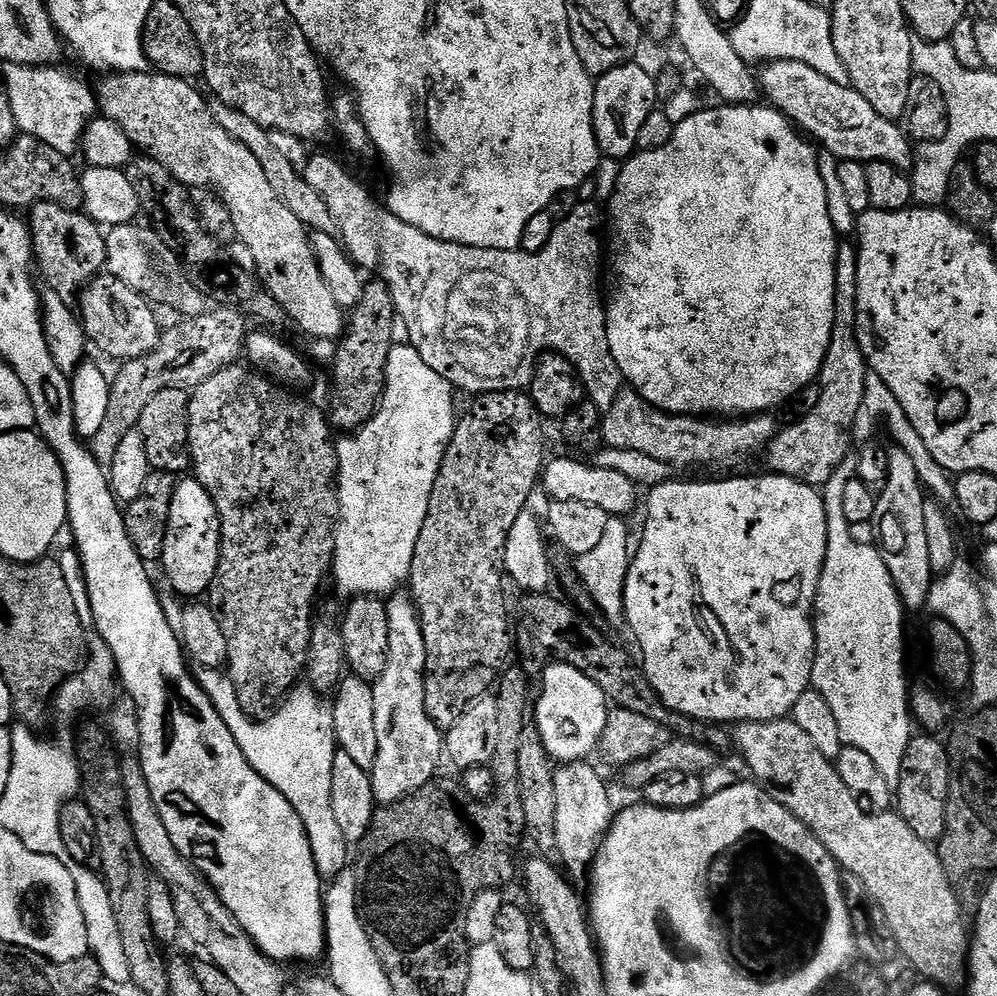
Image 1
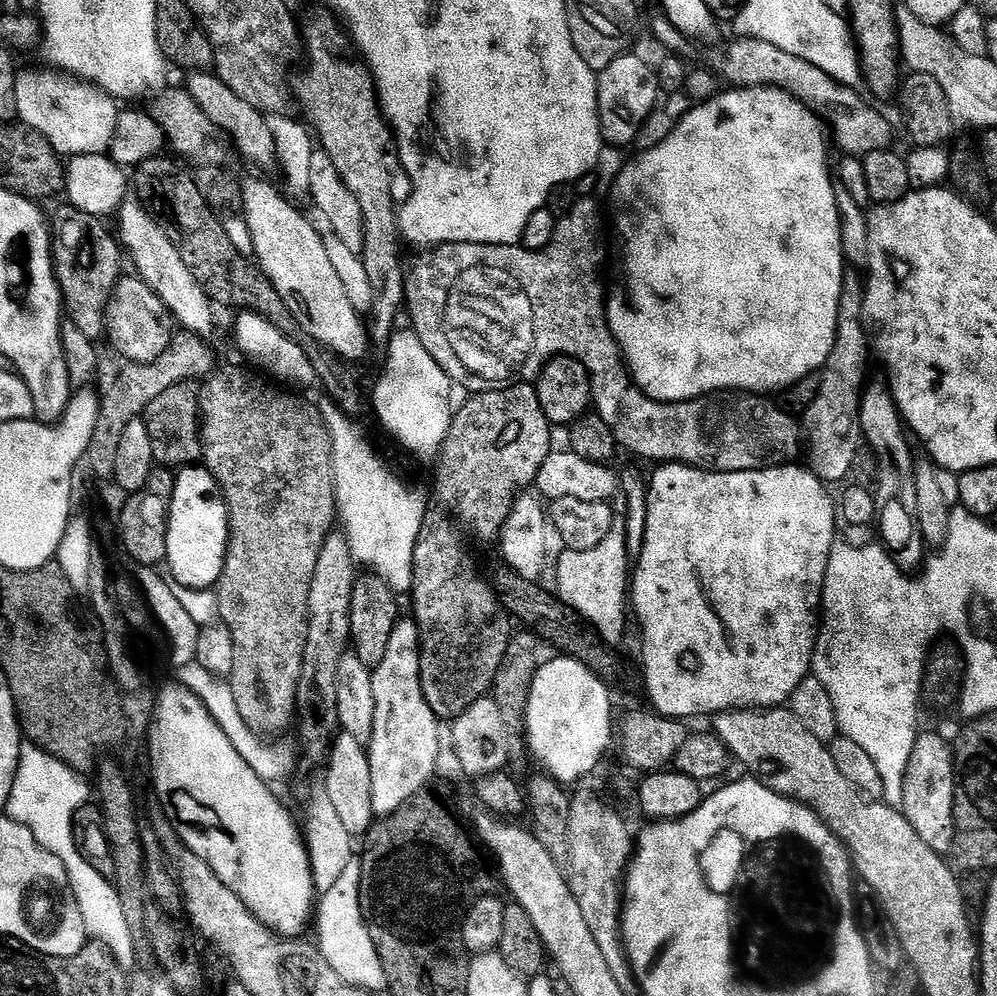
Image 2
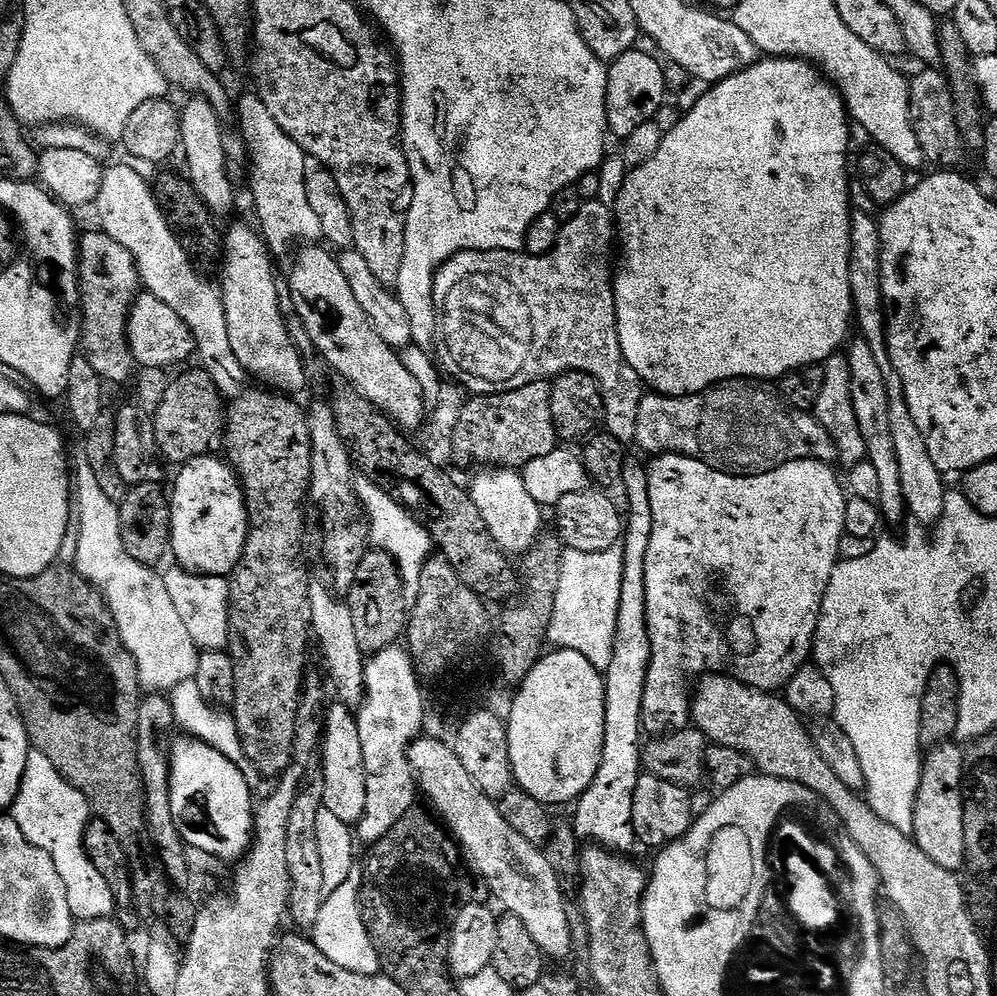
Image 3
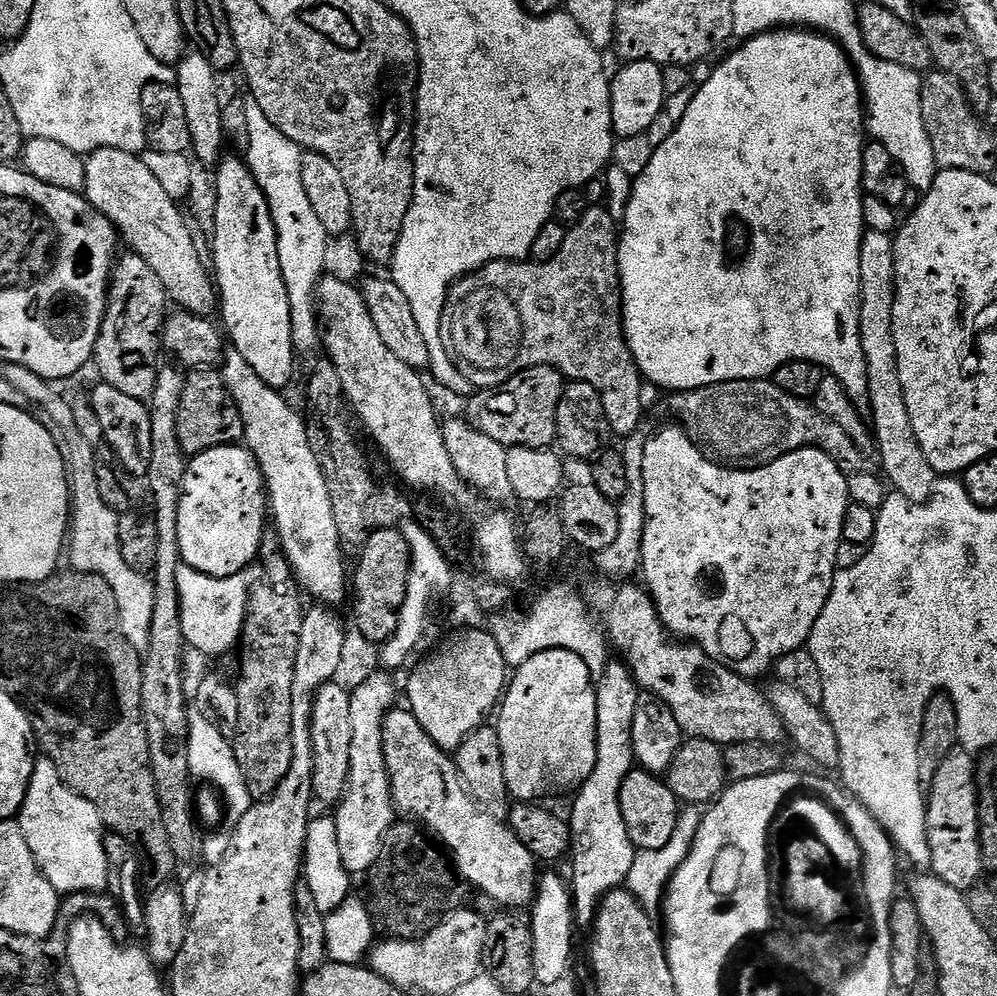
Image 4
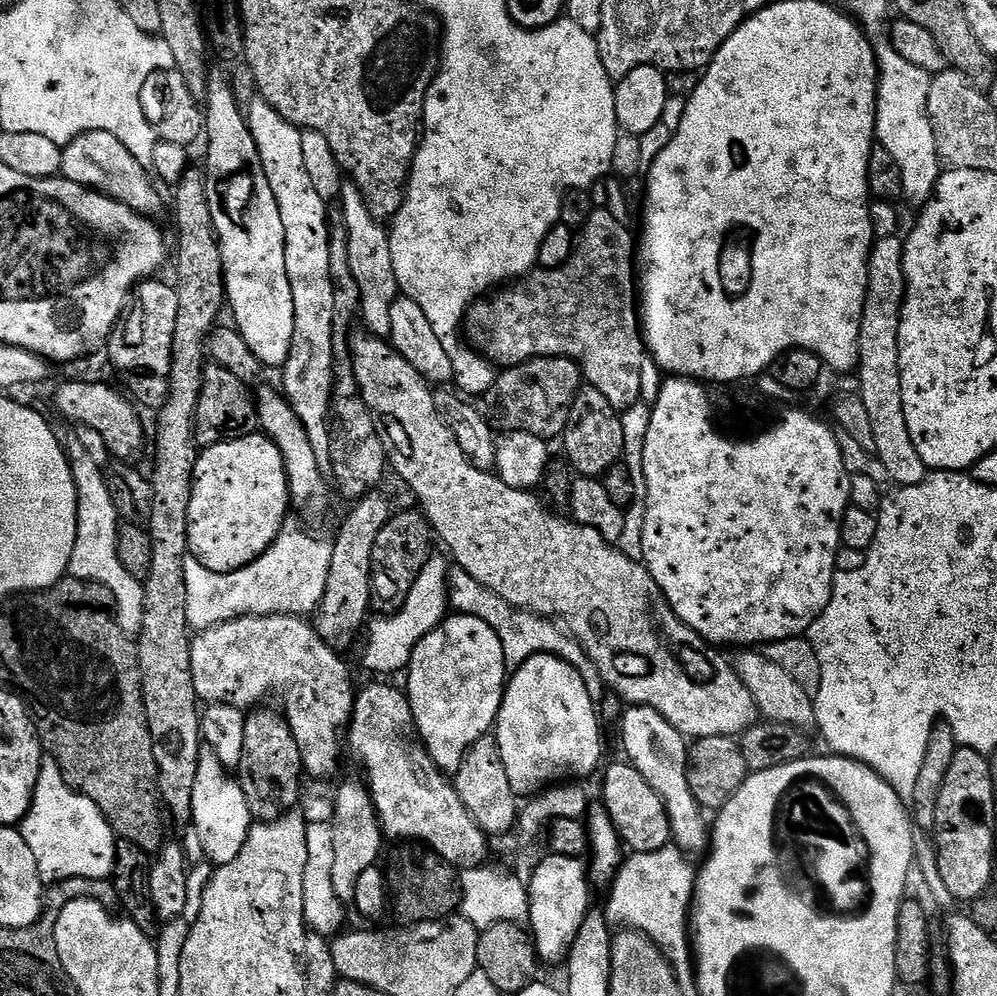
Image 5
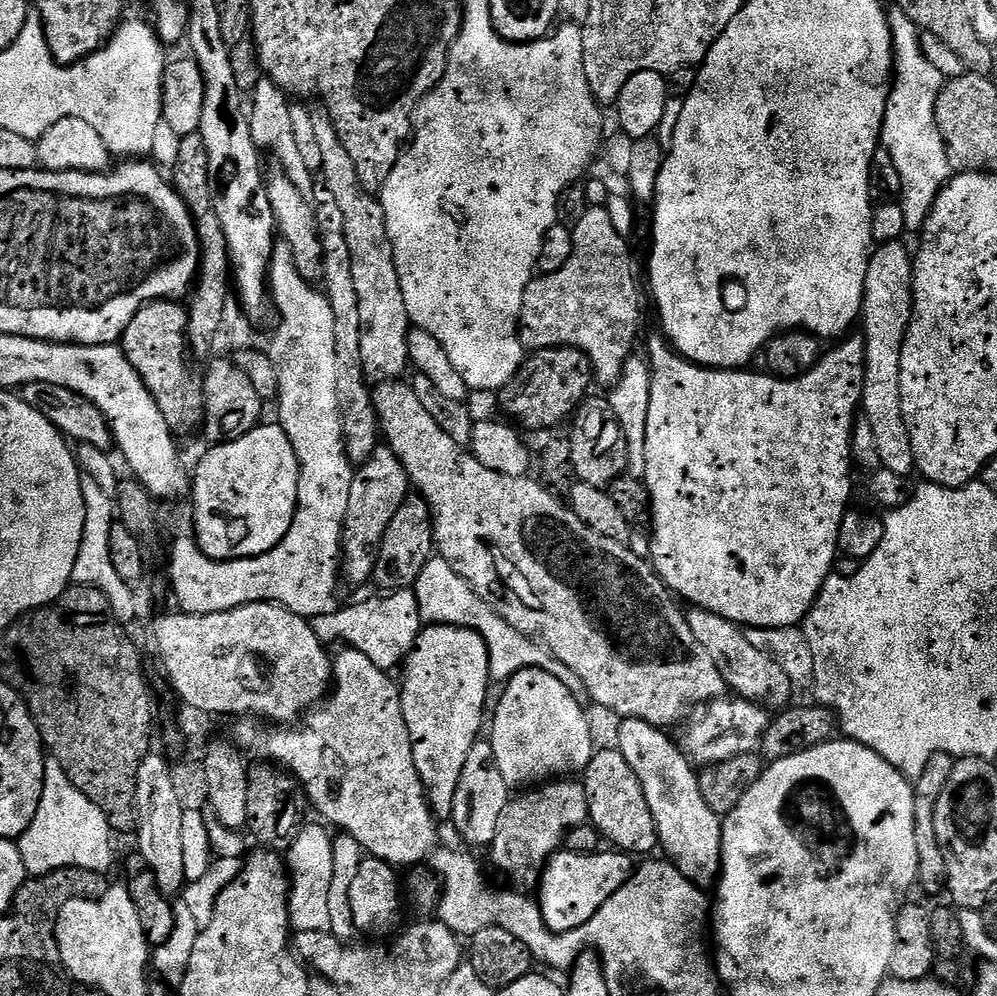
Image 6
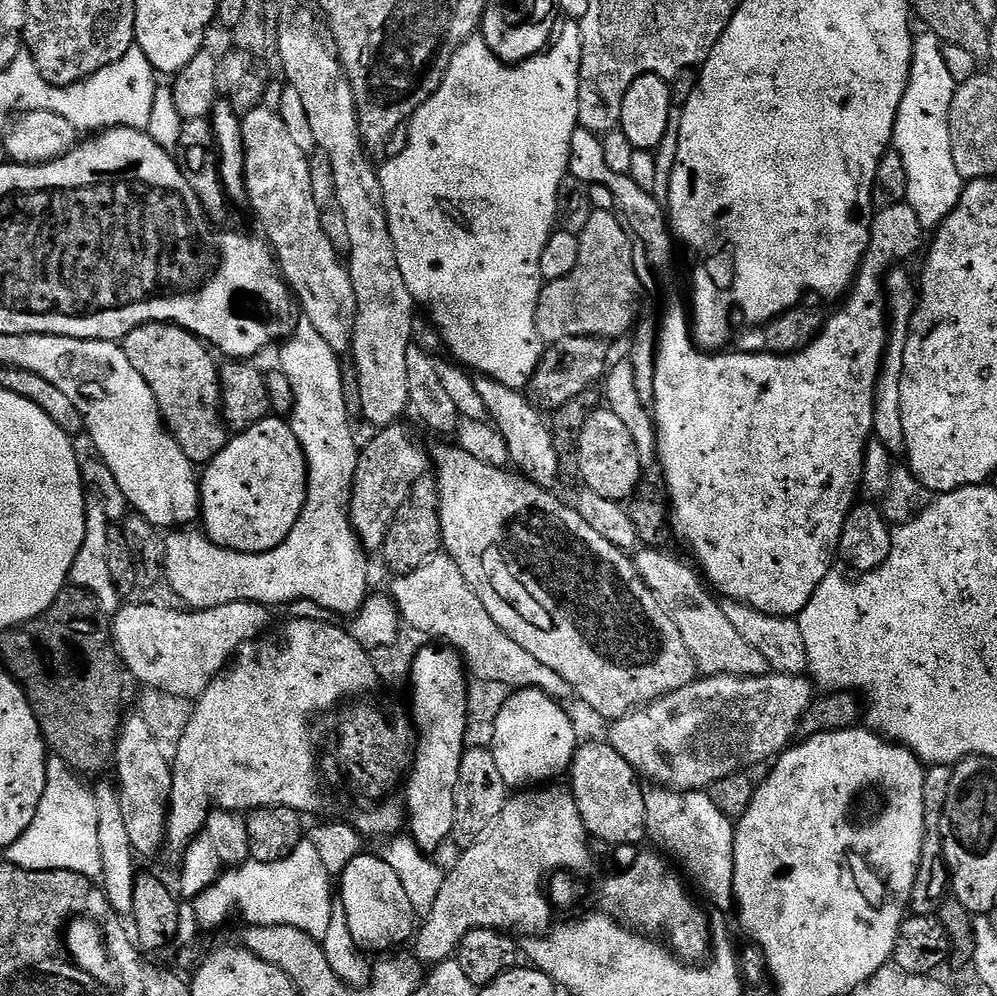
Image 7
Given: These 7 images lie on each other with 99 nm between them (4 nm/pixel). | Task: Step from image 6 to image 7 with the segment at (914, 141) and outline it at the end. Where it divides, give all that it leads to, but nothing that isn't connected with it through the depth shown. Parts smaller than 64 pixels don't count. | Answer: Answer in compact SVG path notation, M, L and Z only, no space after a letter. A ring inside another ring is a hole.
M924 30L915 37L912 46L912 69L910 70L910 78L908 79L908 85L906 86L906 94L902 98L902 106L898 106L898 118L896 119L896 125L892 131L892 144L894 150L902 158L902 164L906 166L906 180L908 182L908 199L906 203L912 207L914 214L918 214L918 222L921 229L935 230L940 227L940 223L949 216L951 212L958 206L960 201L960 195L964 192L966 182L958 174L958 166L954 166L954 150L952 149L952 143L950 142L950 134L946 131L946 92L944 96L944 80L946 84L946 71L944 69L944 44L939 40L933 32Z

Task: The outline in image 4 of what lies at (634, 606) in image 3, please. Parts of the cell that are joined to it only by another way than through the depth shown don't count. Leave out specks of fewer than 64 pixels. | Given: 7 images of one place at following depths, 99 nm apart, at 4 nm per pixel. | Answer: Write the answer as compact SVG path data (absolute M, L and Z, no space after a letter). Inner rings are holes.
M609 659L604 667L604 673L595 681L596 685L596 765L586 778L586 782L580 785L575 793L576 801L572 804L572 818L570 825L572 831L572 844L570 859L572 858L572 878L570 877L571 896L575 907L575 925L584 930L591 929L596 915L600 909L600 899L610 894L615 888L625 887L628 883L630 869L634 867L634 858L637 849L626 830L626 824L622 818L622 806L620 805L620 791L622 782L634 770L637 763L636 751L632 745L632 731L634 730L634 718L638 710L638 702L642 695L642 689L632 677L632 669L627 663L619 659Z

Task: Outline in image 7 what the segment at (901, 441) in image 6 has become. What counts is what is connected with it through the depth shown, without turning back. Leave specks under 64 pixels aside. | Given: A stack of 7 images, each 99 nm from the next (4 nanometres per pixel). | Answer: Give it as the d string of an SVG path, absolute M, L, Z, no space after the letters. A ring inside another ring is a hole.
M897 266L887 273L884 282L884 294L886 297L886 311L890 321L888 334L888 349L884 352L884 360L880 363L880 377L876 383L876 405L874 406L874 426L872 431L875 439L886 446L894 454L904 452L904 431L902 430L902 370L904 369L904 351L906 350L906 338L908 327L912 321L912 315L916 312L918 303L918 288L914 283L914 276L907 272L907 267Z

